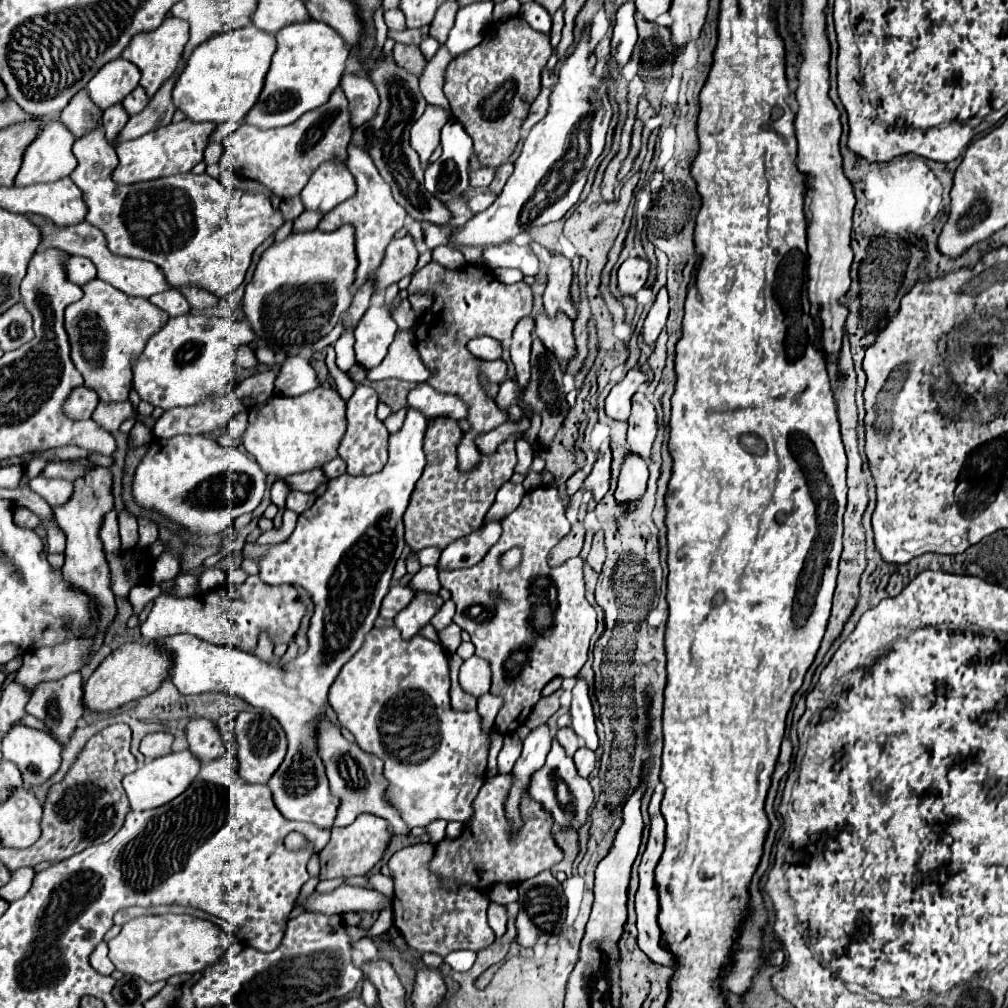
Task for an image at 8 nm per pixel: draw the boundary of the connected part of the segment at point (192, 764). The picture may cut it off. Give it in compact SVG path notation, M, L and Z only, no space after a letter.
M190 750L170 752L166 756L146 762L144 766L140 766L136 772L128 774L122 780L126 796L130 800L130 808L132 810L150 810L150 808L156 808L156 806L162 806L162 804L174 800L178 794L182 794L190 786L190 782L196 778L198 770L200 770L200 760Z

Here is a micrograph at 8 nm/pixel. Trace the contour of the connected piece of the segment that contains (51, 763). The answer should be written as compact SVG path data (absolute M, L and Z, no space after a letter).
M16 724L12 732L2 740L4 760L14 762L24 780L24 788L30 792L34 786L42 786L52 778L62 764L62 748L46 732Z

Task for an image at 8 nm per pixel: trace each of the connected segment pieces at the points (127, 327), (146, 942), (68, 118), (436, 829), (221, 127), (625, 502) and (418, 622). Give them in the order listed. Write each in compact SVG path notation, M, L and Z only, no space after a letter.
M92 280L84 288L84 296L66 308L66 332L70 336L72 346L72 362L84 376L84 386L98 394L98 400L104 404L110 402L126 402L132 388L132 356L140 352L148 334L156 332L156 328L164 326L168 314L158 306L150 304L146 298L130 298L120 294L114 286L102 280Z
M160 914L160 916L138 916L124 924L122 932L108 942L110 960L116 970L134 974L146 982L166 980L174 974L196 974L206 966L212 966L230 946L228 934L208 922L186 914Z
M80 90L70 104L62 110L60 114L60 122L68 126L68 130L80 138L84 136L84 132L88 132L90 128L96 126L96 120L102 116L102 112L92 104L88 90Z
M442 819L435 820L427 826L426 833L432 843L438 843L446 836L446 826L447 822Z
M224 122L224 124L218 124L218 130L216 134L212 134L212 140L218 140L218 142L224 142L234 130L238 128L238 124L234 122Z
M626 456L618 480L618 488L614 492L614 498L620 506L628 510L634 508L634 504L644 496L648 486L648 468L640 456Z
M418 592L414 596L414 600L410 602L410 606L406 606L402 612L398 612L398 616L394 618L396 628L402 632L404 640L414 638L426 624L430 624L432 616L438 612L438 608L444 604L442 598L438 598L438 594L426 594L426 592Z

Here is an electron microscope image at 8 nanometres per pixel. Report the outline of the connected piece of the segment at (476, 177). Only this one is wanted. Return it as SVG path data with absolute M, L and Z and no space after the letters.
M492 168L486 170L476 170L470 174L470 186L474 188L482 188L482 186L490 186L492 182Z

